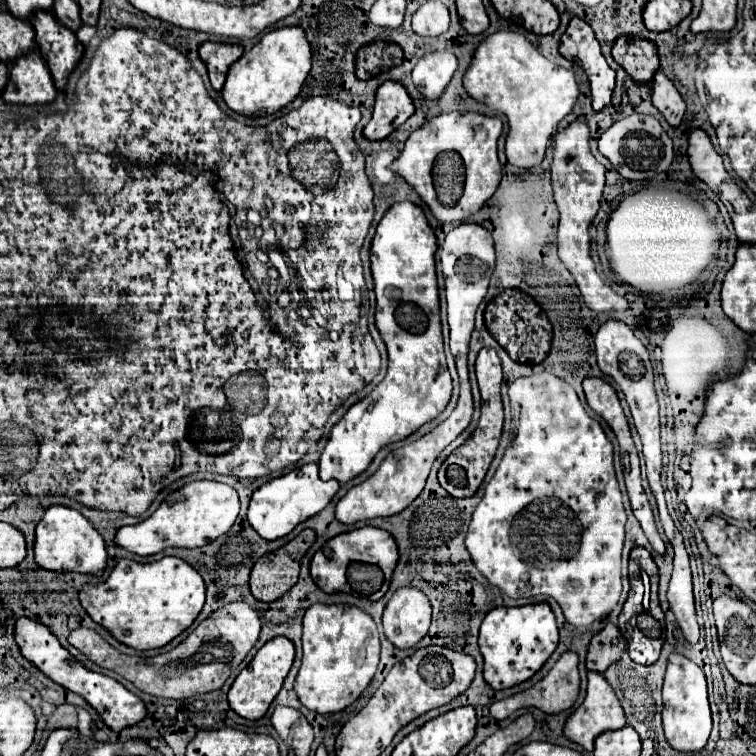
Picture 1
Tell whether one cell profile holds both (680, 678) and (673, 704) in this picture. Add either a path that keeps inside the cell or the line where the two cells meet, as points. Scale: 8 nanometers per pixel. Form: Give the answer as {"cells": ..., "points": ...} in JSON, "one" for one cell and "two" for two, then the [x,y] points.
{"cells":"one","points":[[676,690]]}

